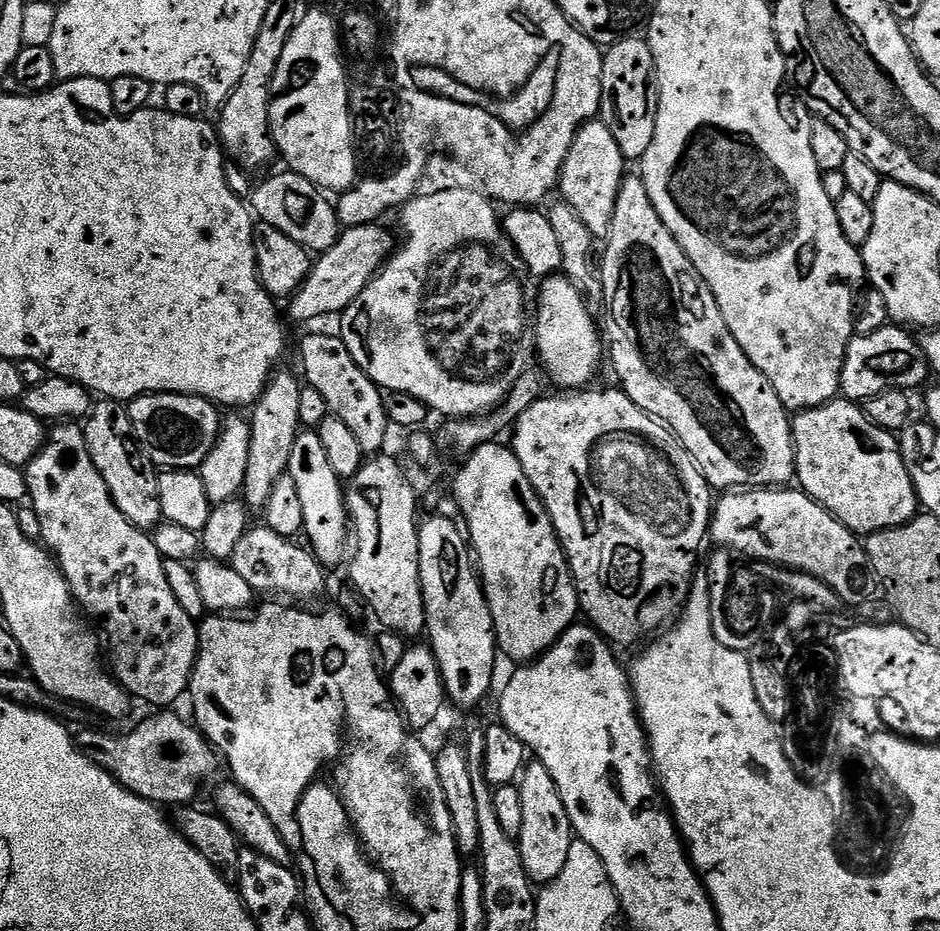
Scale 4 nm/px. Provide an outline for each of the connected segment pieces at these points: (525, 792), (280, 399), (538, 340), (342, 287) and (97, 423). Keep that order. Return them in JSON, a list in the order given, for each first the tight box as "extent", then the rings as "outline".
[{"extent":[518,762,574,886],"outline":[[[538,762],[525,763],[519,777],[518,787],[522,798],[522,830],[518,837],[522,866],[526,866],[526,874],[533,885],[543,886],[550,883],[562,872],[566,864],[566,854],[570,854],[570,846],[574,839],[572,823],[566,814],[566,806],[562,802],[562,794],[558,794],[558,786],[554,786],[554,778],[550,778],[550,770]]]},{"extent":[242,371,302,506],"outline":[[[273,371],[264,393],[251,409],[250,458],[246,461],[246,482],[242,491],[242,499],[249,506],[265,504],[270,498],[270,490],[274,490],[274,482],[287,473],[294,442],[302,431],[298,418],[298,394],[302,384],[298,376],[297,380],[292,372]]]},{"extent":[534,274,602,390],"outline":[[[555,274],[552,276],[547,277],[543,281],[544,284],[540,288],[538,288],[538,311],[534,317],[534,326],[535,326],[535,334],[534,334],[534,348],[535,351],[538,353],[538,360],[541,360],[542,363],[544,363],[544,366],[542,365],[543,371],[546,373],[547,379],[550,381],[550,379],[553,380],[554,383],[557,384],[557,389],[560,390],[580,390],[583,389],[585,386],[591,385],[593,383],[592,375],[596,372],[596,367],[600,364],[600,340],[602,344],[602,336],[600,333],[600,336],[598,333],[596,333],[596,324],[594,321],[592,321],[592,312],[588,307],[590,307],[589,301],[586,299],[583,292],[580,291],[579,288],[576,287],[575,284],[572,283],[571,280],[568,279],[567,276],[563,274]]]},{"extent":[288,222,394,320],"outline":[[[369,222],[367,224],[355,224],[345,227],[339,238],[330,246],[330,250],[319,253],[318,259],[313,263],[312,273],[304,279],[300,288],[297,288],[290,297],[288,312],[296,320],[316,320],[319,316],[332,316],[342,314],[366,290],[366,286],[376,277],[380,269],[388,263],[394,252],[392,236],[384,228],[379,228],[379,223]]]},{"extent":[83,398,162,529],"outline":[[[100,398],[93,403],[92,411],[83,421],[86,450],[98,466],[98,474],[106,482],[118,510],[136,528],[155,529],[162,520],[162,502],[158,498],[158,469],[152,459],[140,449],[132,431],[132,419],[121,401]]]}]

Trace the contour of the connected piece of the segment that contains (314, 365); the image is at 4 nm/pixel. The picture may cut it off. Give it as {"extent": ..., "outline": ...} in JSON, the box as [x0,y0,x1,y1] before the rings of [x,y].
{"extent":[300,332,390,454],"outline":[[[312,332],[300,340],[300,364],[304,367],[303,379],[307,387],[318,390],[326,398],[331,415],[342,418],[354,434],[358,446],[366,454],[376,454],[388,440],[390,421],[384,406],[384,392],[364,373],[362,366],[354,362],[354,354],[346,350],[346,342],[339,335],[328,332]]]}

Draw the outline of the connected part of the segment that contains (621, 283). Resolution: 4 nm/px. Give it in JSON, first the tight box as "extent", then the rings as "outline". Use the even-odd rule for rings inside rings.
{"extent":[598,174,796,490],"outline":[[[639,174],[625,175],[622,186],[618,190],[618,202],[614,206],[614,218],[606,237],[606,243],[608,245],[604,248],[604,260],[602,256],[602,263],[599,265],[598,271],[600,281],[604,284],[604,296],[608,298],[612,296],[612,309],[608,312],[606,340],[607,343],[608,340],[612,343],[612,368],[616,371],[617,378],[620,379],[619,387],[643,412],[655,416],[660,423],[666,425],[676,435],[676,439],[692,455],[693,462],[700,467],[700,473],[707,478],[713,489],[747,490],[791,485],[796,474],[796,451],[792,441],[792,422],[789,409],[785,408],[778,398],[774,386],[770,386],[770,382],[756,369],[754,362],[750,362],[750,358],[746,358],[746,354],[742,350],[742,346],[738,346],[734,334],[730,334],[730,326],[726,326],[726,322],[722,318],[722,310],[718,310],[718,302],[714,298],[710,286],[706,286],[706,282],[700,277],[698,270],[682,250],[682,246],[678,246],[674,234],[662,222],[658,210],[654,210],[644,185],[643,176]]]}

